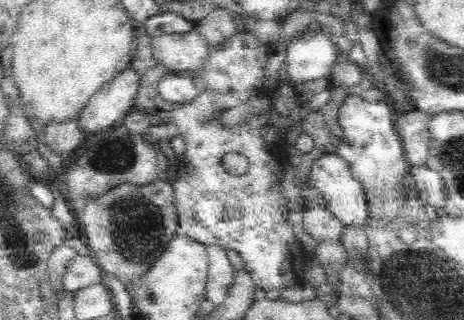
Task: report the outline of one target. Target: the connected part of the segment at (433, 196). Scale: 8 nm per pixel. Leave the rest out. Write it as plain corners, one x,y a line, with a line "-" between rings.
425,165
411,166
409,172
414,181
416,199
435,208
443,208
446,204
445,183
438,172
429,170

